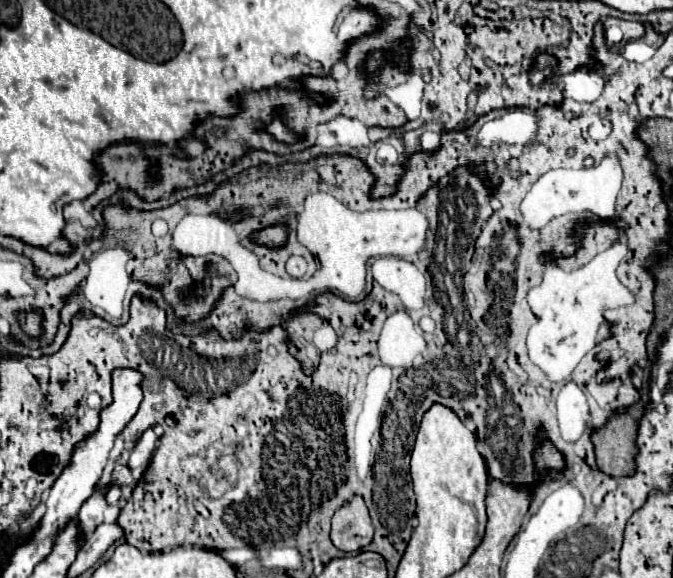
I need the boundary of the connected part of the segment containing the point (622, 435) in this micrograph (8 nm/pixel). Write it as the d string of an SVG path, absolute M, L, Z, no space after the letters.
M639 400L627 410L613 414L607 426L601 426L591 434L599 470L609 476L625 476L633 472L633 456L637 452L635 432L641 414L643 402Z

